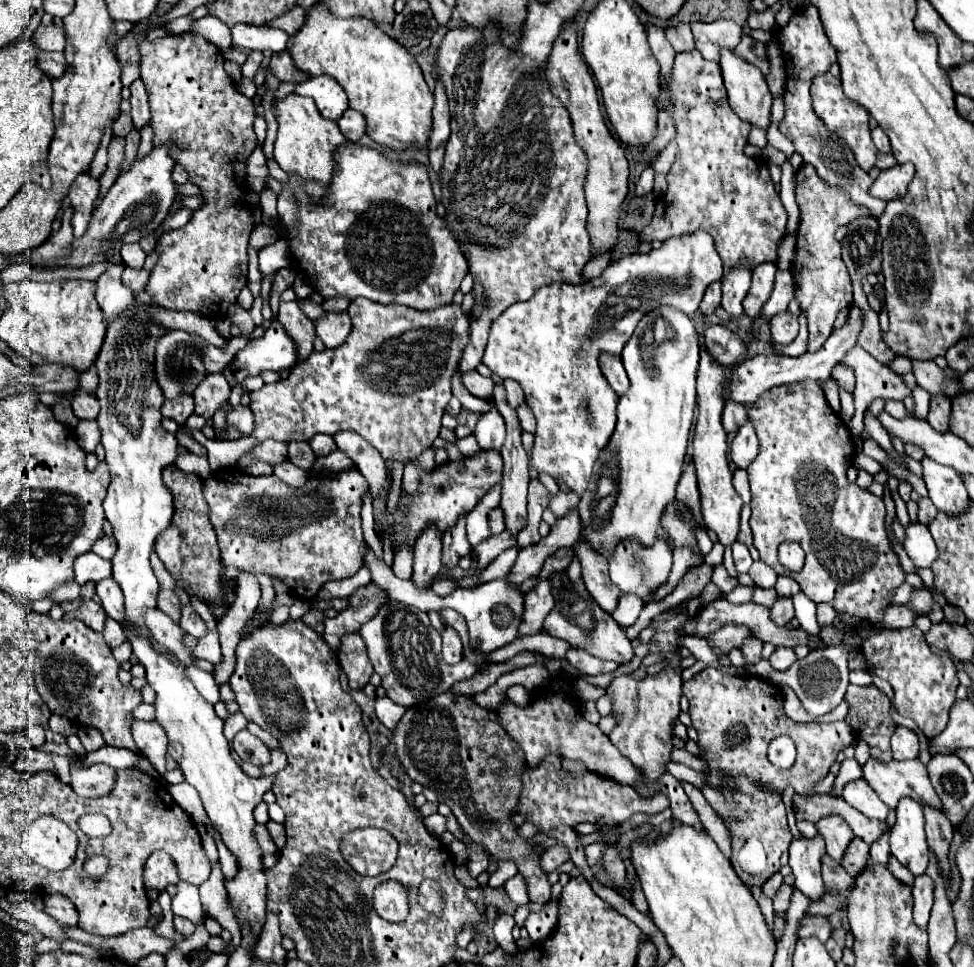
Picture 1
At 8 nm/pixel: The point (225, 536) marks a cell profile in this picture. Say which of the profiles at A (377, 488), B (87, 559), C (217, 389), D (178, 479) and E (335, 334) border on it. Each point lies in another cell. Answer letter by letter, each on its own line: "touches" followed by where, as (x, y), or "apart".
A: touches (361, 473)
B: apart
C: apart
D: touches (216, 535)
E: apart

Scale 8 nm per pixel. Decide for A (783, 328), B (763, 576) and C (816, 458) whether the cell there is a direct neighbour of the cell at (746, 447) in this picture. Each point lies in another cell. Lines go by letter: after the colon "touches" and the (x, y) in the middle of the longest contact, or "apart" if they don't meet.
A: apart
B: apart
C: touches (757, 440)

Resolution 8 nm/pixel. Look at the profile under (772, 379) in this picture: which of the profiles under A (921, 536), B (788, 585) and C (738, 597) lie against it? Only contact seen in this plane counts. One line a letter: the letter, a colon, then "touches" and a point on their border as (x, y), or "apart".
A: apart
B: apart
C: apart

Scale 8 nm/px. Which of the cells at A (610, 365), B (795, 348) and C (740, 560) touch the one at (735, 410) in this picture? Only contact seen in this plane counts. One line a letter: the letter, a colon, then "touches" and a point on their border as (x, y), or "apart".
A: apart
B: apart
C: apart

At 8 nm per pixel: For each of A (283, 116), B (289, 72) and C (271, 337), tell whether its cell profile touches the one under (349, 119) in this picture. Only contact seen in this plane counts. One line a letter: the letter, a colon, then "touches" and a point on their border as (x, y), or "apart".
A: touches (341, 131)
B: apart
C: apart

